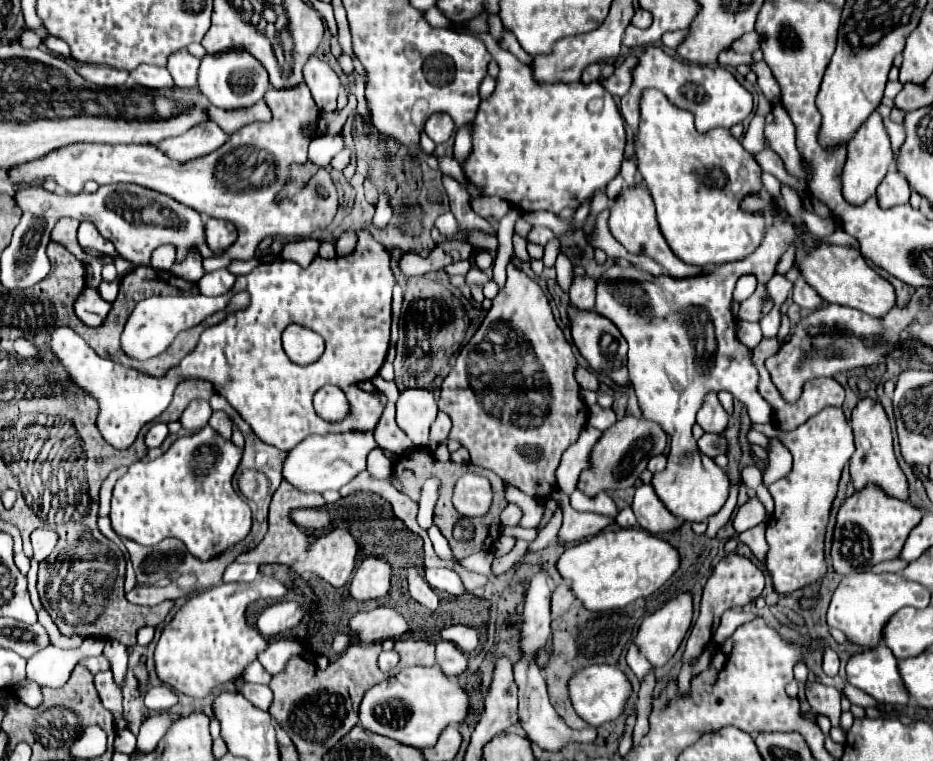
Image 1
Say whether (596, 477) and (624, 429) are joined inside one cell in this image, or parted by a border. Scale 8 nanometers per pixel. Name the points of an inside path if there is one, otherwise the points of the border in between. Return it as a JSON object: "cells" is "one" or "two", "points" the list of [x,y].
{"cells":"one","points":[[617,455]]}

